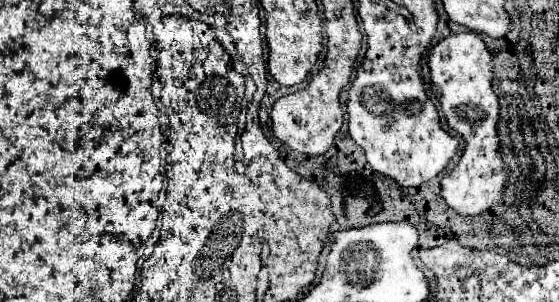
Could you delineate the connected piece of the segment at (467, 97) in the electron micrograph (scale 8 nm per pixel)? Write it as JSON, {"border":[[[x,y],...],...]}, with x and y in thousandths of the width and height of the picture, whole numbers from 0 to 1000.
{"border":[[[826,106],[826,113],[812,113],[812,119],[787,132],[766,179],[766,219],[769,219],[769,252],[773,252],[773,298],[784,311],[784,331],[791,344],[791,371],[794,371],[801,411],[812,430],[819,430],[834,464],[834,490],[830,490],[823,536],[787,603],[791,609],[791,656],[819,709],[855,715],[862,702],[880,695],[880,682],[887,682],[902,662],[902,629],[912,603],[912,570],[905,563],[902,523],[894,510],[894,444],[887,424],[894,404],[894,331],[880,298],[880,272],[884,272],[880,179],[852,106]]]}

